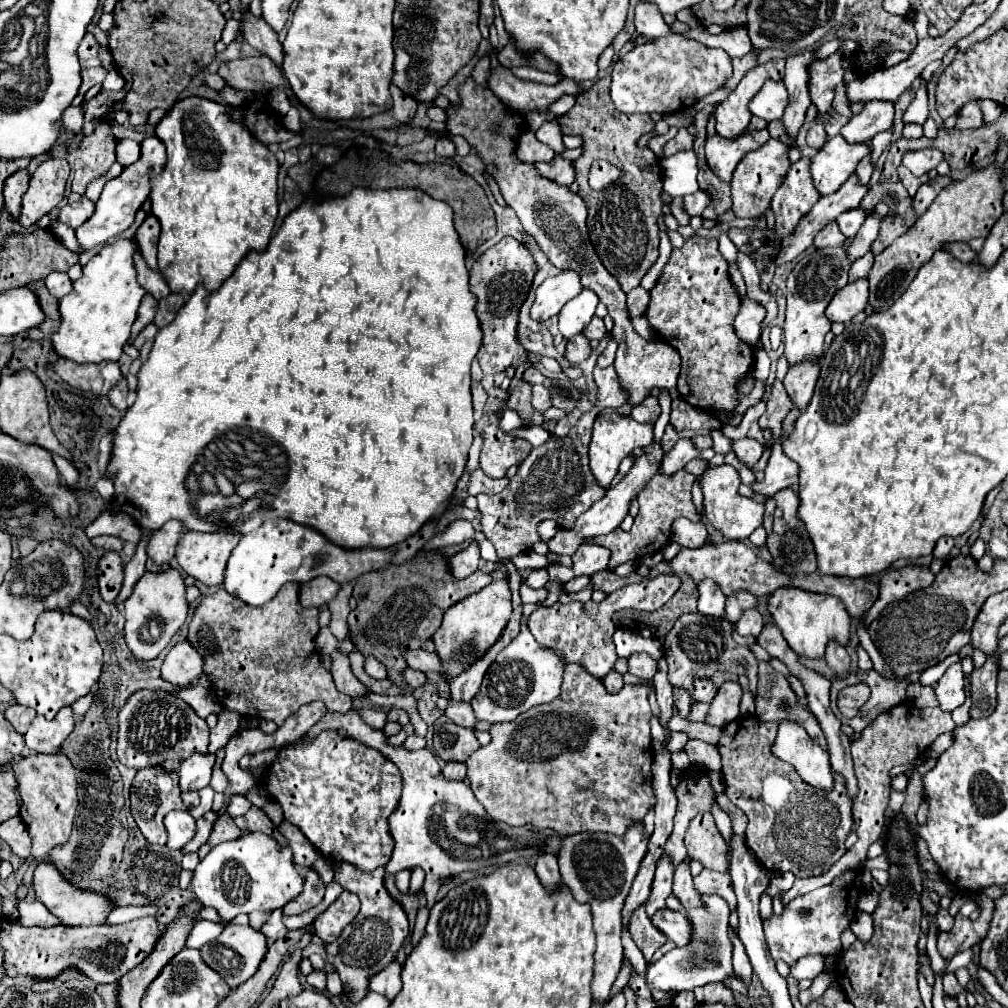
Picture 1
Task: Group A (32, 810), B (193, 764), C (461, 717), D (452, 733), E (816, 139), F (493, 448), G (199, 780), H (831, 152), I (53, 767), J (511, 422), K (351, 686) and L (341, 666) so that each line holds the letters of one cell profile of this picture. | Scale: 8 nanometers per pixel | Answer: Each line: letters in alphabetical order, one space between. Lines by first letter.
A I
B G
C
D
E
F
H
J
K L

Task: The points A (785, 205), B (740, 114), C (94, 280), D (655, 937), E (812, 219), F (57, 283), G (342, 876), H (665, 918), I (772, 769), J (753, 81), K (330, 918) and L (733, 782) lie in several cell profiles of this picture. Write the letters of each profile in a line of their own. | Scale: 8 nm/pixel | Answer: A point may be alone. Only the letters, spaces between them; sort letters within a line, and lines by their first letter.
A
B J
C
D
E
F
G
H
I L
K

